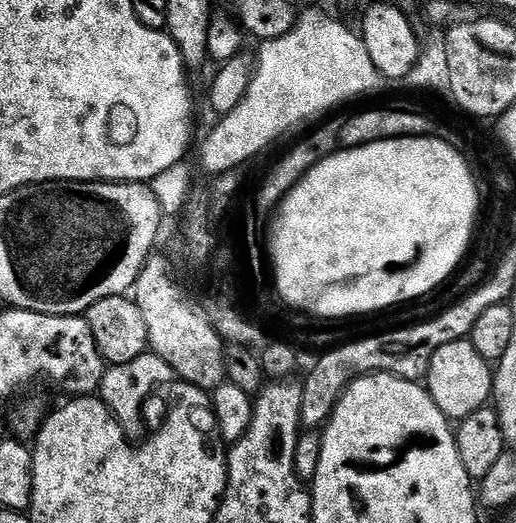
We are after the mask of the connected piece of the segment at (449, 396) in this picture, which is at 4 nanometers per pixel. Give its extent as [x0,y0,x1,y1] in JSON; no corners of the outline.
[424,339,494,422]

